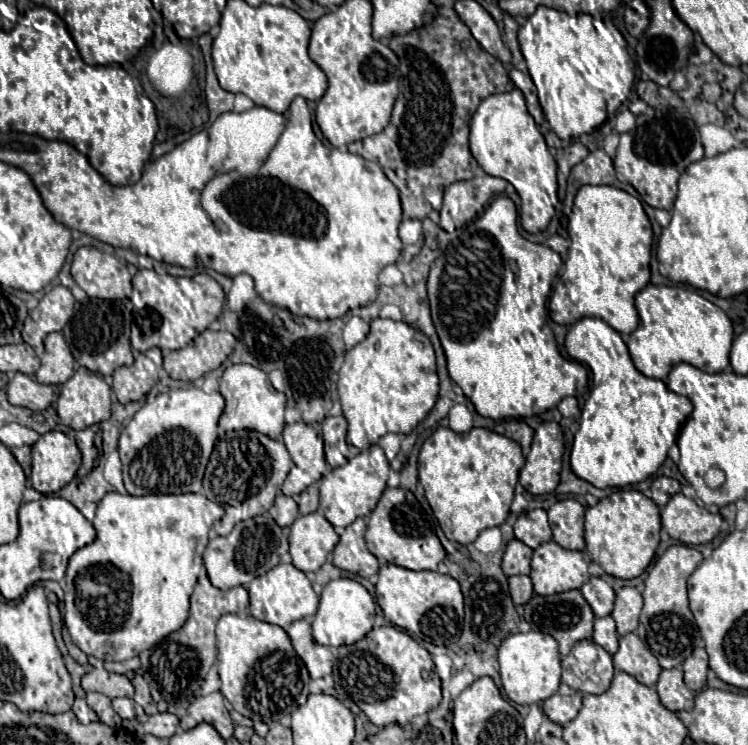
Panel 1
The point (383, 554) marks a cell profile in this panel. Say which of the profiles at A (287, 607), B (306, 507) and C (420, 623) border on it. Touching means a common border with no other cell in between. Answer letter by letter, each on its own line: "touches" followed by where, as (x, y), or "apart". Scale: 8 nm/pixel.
A: apart
B: apart
C: touches (409, 568)

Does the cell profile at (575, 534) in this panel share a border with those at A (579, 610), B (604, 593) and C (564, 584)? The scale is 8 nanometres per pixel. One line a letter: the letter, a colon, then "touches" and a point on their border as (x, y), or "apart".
A: apart
B: apart
C: touches (566, 548)

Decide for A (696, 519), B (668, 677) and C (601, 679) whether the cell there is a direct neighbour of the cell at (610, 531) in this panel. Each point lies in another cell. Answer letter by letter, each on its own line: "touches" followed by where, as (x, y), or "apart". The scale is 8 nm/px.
A: touches (660, 520)
B: apart
C: apart

